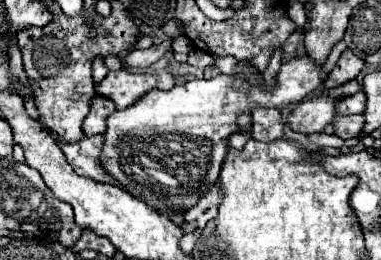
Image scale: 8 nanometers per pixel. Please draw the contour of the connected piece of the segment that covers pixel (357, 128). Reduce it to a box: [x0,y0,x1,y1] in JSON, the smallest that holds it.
[333,114,365,140]

